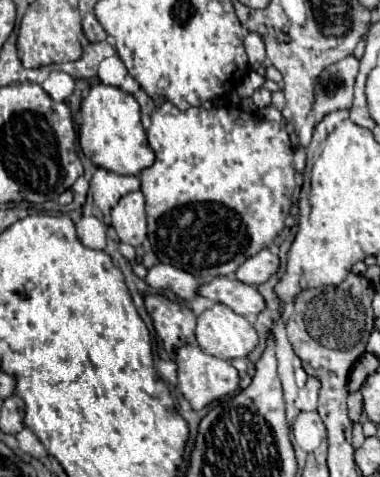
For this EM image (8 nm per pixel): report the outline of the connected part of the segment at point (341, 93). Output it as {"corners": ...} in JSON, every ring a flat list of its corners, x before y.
{"corners":[[350,55,326,67,314,87,314,119,320,123,328,113,352,107,352,87,358,75,358,61]]}

